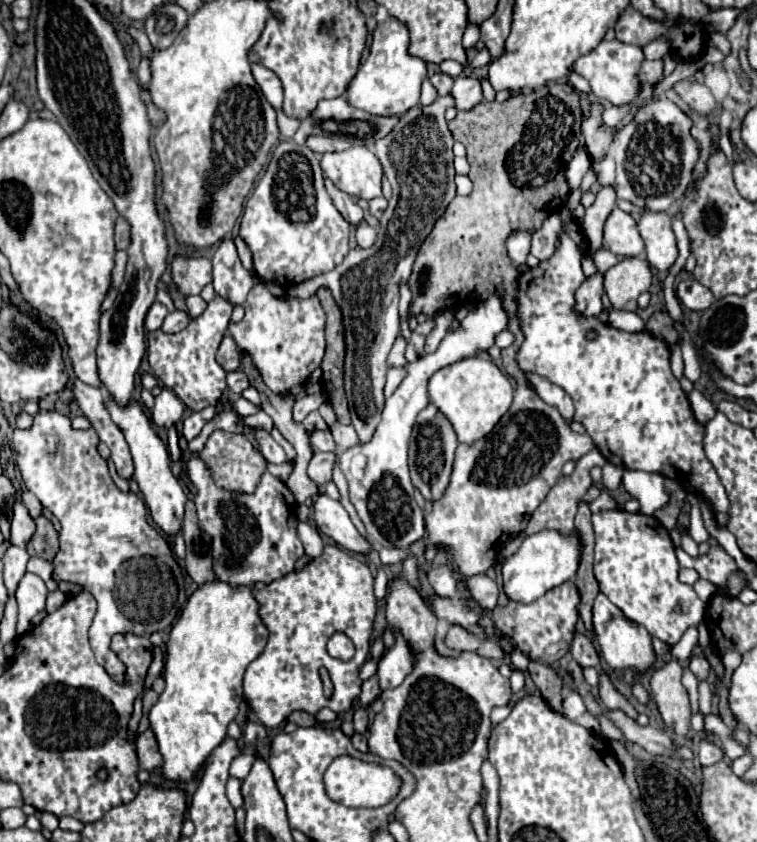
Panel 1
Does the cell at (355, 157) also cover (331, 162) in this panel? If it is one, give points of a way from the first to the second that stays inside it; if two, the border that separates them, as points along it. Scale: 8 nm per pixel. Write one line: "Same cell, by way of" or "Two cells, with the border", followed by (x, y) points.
Same cell, by way of (342, 157)

